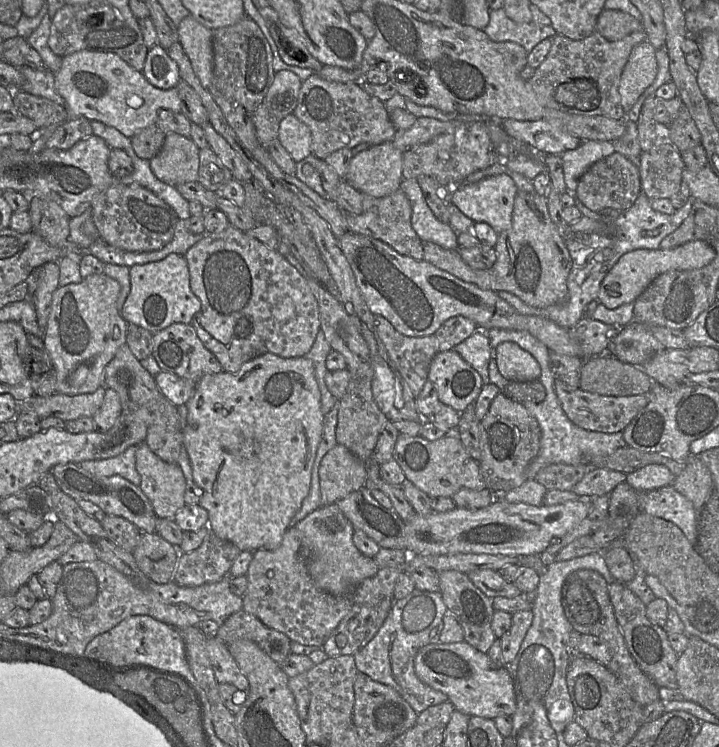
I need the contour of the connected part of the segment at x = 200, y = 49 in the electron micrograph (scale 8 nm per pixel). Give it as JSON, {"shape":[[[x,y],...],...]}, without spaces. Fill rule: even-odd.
{"shape":[[[190,14],[177,26],[179,40],[201,86],[208,89],[213,75],[212,31]]]}

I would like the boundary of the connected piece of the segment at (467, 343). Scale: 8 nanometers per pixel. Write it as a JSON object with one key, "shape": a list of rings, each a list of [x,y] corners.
{"shape":[[[477,327],[471,336],[459,343],[453,350],[480,374],[484,385],[490,384],[488,366],[492,348],[484,331]]]}

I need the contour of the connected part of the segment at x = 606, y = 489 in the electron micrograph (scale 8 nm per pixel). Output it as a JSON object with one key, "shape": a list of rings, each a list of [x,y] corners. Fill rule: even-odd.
{"shape":[[[595,467],[573,487],[572,492],[581,499],[609,495],[618,484],[626,482],[626,476],[624,472]]]}

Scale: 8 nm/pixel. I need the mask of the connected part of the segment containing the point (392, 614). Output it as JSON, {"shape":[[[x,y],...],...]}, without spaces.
{"shape":[[[415,588],[405,598],[396,600],[374,638],[353,654],[357,670],[395,689],[417,714],[430,706],[448,701],[446,694],[423,683],[414,669],[417,652],[425,645],[440,643],[443,617],[447,611],[440,592]]]}

